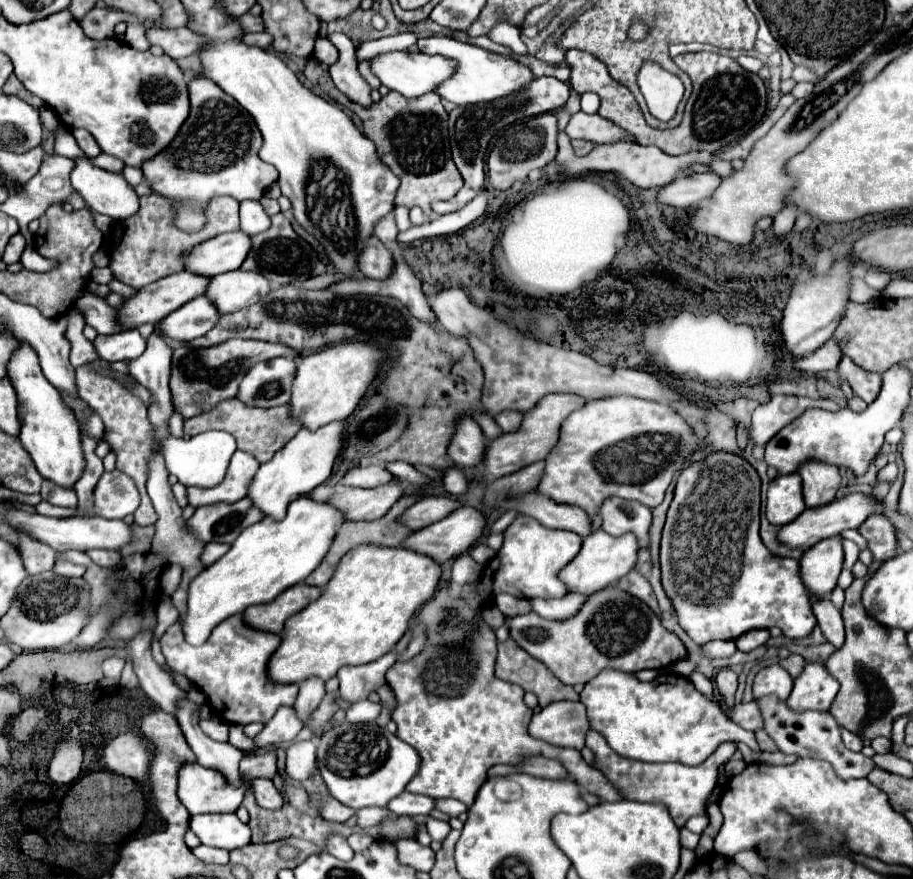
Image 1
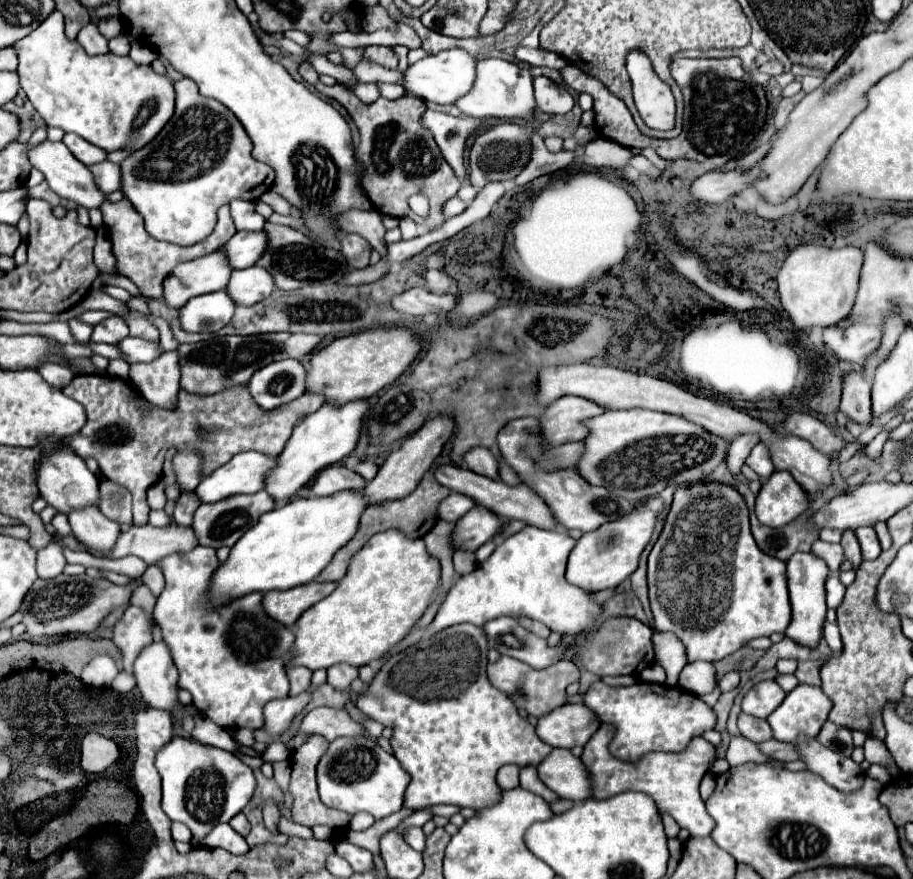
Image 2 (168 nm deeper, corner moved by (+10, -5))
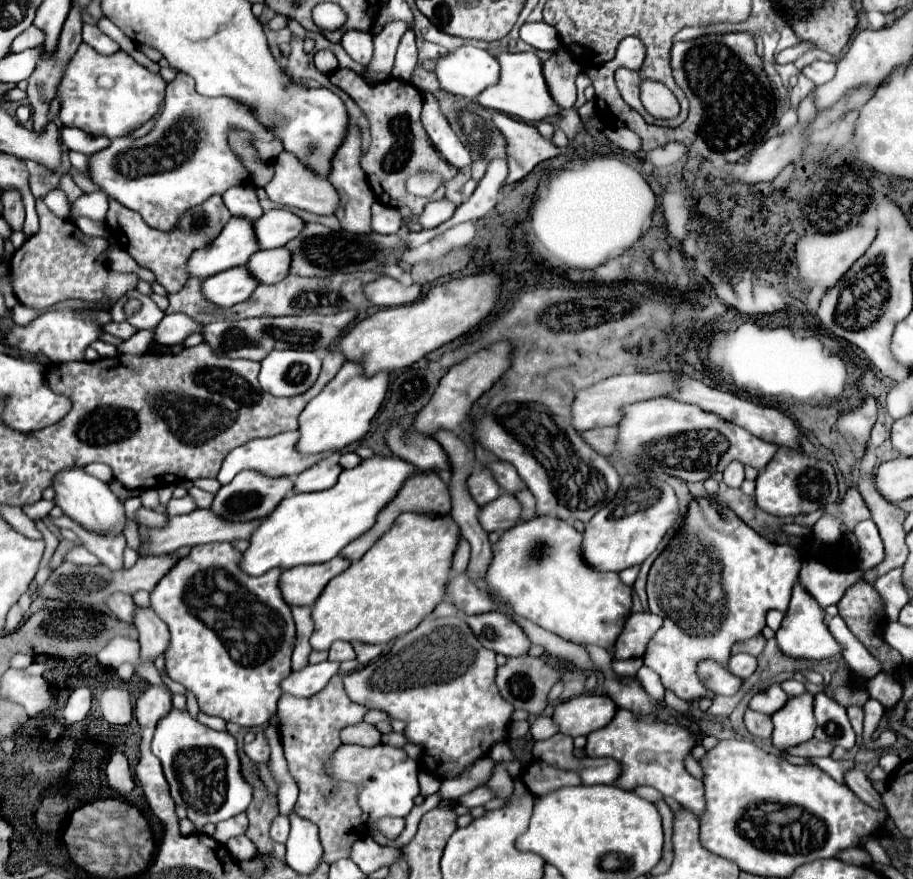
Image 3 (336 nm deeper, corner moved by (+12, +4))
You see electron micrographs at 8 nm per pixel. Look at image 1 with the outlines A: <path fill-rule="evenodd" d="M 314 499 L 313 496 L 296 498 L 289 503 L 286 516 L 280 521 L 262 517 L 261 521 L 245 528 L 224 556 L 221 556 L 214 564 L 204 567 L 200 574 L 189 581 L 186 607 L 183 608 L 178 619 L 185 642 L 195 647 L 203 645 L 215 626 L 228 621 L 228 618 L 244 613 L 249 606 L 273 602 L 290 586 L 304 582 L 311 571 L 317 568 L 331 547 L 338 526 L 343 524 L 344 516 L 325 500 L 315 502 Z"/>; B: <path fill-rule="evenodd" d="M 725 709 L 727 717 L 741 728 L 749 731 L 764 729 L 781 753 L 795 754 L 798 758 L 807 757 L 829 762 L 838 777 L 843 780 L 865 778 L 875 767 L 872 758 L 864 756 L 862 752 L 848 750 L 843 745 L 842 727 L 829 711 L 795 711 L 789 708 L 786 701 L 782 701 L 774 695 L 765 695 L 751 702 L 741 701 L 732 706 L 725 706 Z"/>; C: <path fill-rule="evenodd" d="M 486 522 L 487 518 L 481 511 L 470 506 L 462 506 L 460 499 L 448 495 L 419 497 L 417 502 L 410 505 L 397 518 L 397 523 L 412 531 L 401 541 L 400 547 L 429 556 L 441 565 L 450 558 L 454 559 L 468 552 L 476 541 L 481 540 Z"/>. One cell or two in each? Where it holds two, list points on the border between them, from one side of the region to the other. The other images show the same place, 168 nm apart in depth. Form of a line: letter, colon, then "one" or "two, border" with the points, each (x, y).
A: one
B: two, border (754, 700), (760, 713), (762, 728)
C: two, border (461, 505), (440, 519), (412, 531)

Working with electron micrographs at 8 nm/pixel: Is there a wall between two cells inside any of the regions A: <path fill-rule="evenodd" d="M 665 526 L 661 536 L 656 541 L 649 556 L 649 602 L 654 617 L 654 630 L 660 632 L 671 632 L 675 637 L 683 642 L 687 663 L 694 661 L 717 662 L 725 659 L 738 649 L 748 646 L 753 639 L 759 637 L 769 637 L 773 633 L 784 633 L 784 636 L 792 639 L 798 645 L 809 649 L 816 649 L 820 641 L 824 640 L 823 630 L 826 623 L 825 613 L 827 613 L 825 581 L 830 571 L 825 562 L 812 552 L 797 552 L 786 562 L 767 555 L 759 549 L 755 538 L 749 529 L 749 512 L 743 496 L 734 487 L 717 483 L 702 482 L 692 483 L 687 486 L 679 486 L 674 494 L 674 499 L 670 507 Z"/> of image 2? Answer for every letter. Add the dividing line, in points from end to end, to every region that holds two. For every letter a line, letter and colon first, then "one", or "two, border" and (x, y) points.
A: two, border (786, 562), (785, 572), (791, 613), (784, 632)

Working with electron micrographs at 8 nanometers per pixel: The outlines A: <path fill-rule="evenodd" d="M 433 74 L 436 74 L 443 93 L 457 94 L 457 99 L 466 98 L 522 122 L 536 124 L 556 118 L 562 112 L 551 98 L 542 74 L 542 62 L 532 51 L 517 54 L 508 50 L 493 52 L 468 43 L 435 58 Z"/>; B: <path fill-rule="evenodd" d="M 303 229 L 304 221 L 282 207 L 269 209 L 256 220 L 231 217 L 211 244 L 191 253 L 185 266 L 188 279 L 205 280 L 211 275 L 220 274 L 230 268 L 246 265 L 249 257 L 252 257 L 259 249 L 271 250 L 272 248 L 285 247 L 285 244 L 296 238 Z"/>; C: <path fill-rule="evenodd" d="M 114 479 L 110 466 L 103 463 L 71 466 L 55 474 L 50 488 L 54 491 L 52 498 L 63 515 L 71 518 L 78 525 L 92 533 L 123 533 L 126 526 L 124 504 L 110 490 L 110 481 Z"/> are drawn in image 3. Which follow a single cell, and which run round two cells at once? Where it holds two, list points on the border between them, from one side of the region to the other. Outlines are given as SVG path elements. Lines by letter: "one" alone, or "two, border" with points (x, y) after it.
A: two, border (495, 52), (494, 57), (499, 67), (499, 77), (474, 100)
B: two, border (252, 220), (252, 231), (255, 241), (260, 248)
C: two, border (82, 469), (85, 469), (108, 485)

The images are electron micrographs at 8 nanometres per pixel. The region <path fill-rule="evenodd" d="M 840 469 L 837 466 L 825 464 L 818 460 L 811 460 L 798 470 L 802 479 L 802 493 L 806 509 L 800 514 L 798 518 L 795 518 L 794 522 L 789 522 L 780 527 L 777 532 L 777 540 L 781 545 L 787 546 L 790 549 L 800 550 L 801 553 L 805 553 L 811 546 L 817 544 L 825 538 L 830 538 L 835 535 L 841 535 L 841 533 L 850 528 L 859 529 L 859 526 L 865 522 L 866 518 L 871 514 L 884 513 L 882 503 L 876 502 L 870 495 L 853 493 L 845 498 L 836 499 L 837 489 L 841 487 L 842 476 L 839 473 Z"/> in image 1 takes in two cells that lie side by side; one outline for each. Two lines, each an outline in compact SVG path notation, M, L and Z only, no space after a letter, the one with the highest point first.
M811 460L798 470L802 479L802 493L806 508L820 508L836 500L842 476L837 466Z
M853 493L845 498L836 499L820 508L806 508L794 522L789 522L780 527L777 540L781 545L790 549L800 550L805 553L811 546L825 538L830 538L850 528L859 529L871 514L884 513L882 503L876 502L870 495Z

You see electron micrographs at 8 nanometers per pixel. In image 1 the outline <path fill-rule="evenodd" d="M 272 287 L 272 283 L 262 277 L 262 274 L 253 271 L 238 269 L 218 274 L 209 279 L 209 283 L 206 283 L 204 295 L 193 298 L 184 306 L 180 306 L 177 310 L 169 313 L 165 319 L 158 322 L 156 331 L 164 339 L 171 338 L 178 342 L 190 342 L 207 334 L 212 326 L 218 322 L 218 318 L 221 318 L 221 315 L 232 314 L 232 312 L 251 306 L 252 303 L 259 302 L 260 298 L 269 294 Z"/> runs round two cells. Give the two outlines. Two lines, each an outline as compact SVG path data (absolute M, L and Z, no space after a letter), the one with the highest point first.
M240 269L224 272L209 279L204 297L213 304L218 313L232 314L259 302L272 290L272 283L262 274Z
M204 295L193 298L158 322L156 331L164 337L178 342L190 342L207 334L221 318L218 310Z

